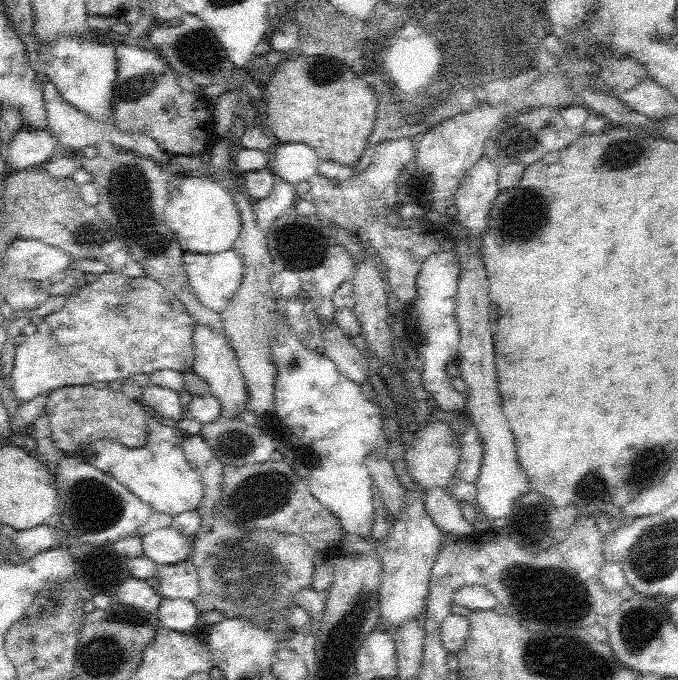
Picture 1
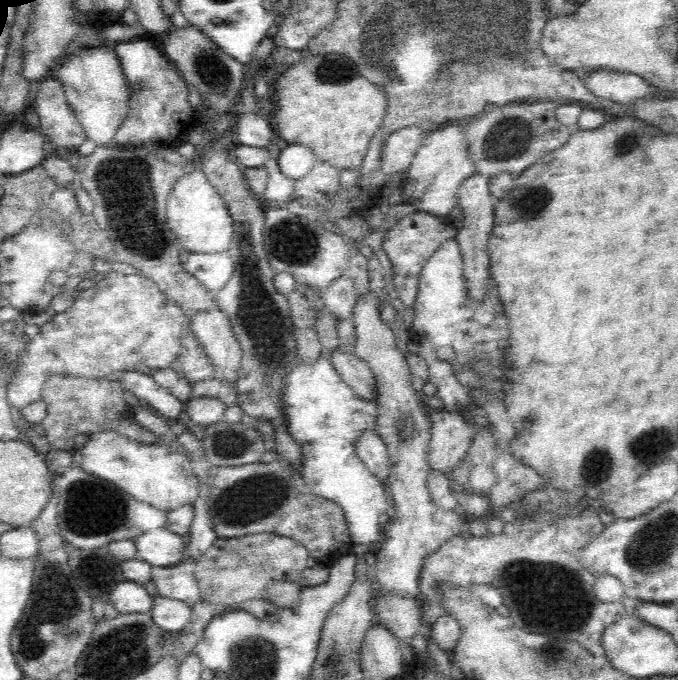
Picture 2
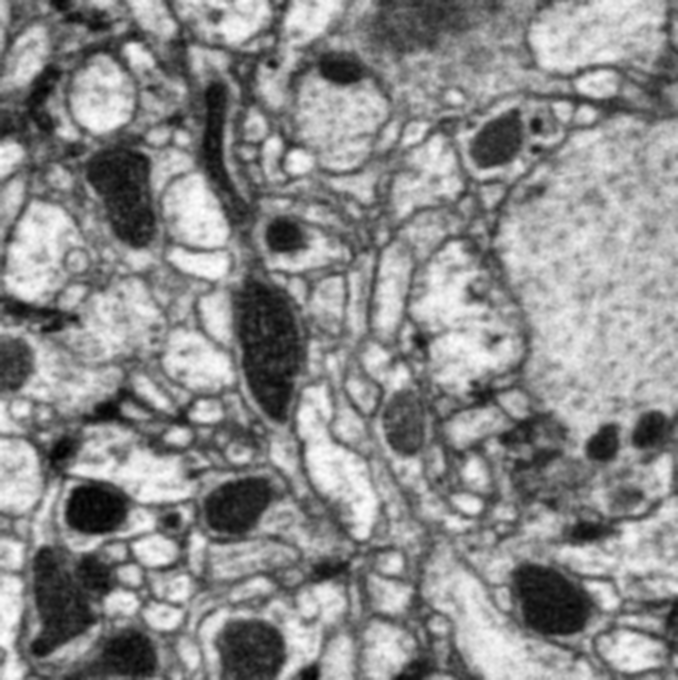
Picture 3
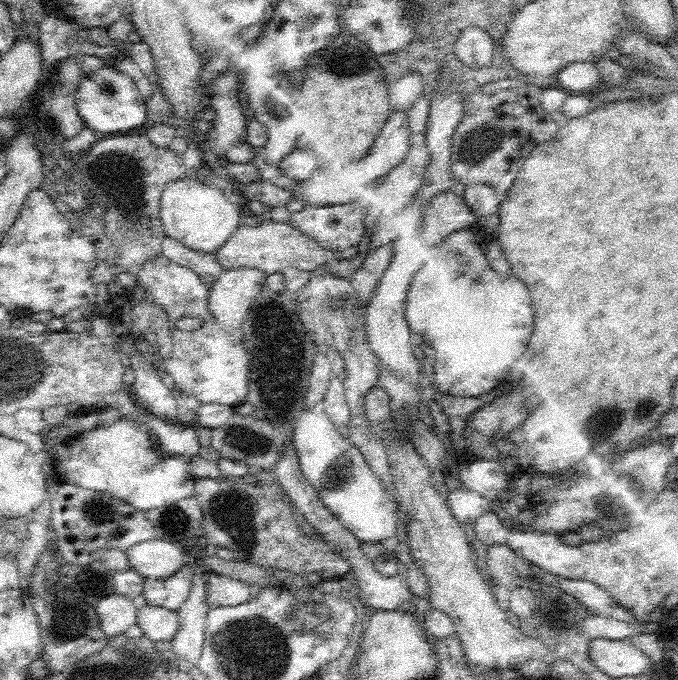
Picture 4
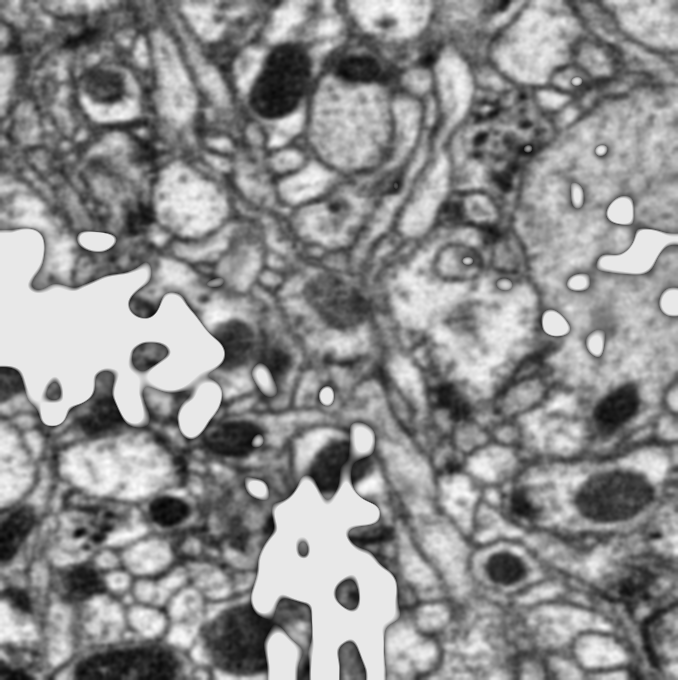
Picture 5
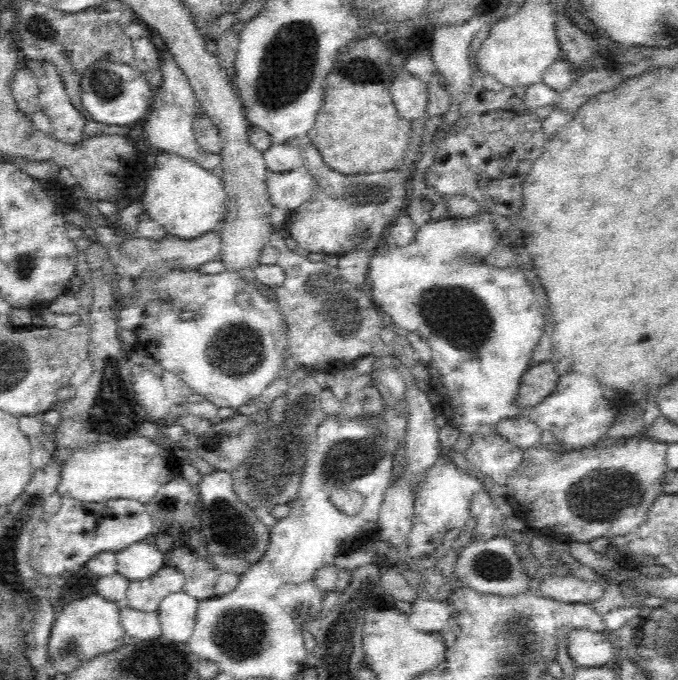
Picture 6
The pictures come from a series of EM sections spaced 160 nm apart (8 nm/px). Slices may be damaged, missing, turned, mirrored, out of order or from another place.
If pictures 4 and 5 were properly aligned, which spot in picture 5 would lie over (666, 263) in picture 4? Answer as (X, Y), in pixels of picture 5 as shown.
(670, 268)

